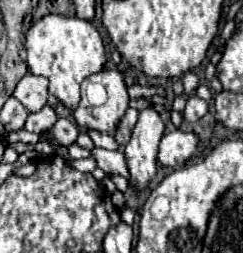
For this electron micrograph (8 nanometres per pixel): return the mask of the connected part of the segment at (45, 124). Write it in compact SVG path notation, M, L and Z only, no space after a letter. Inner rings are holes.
M46 105L42 111L28 115L24 129L34 131L34 133L46 133L46 131L50 131L54 127L56 121L58 121L58 117L56 117L54 109L50 105Z

